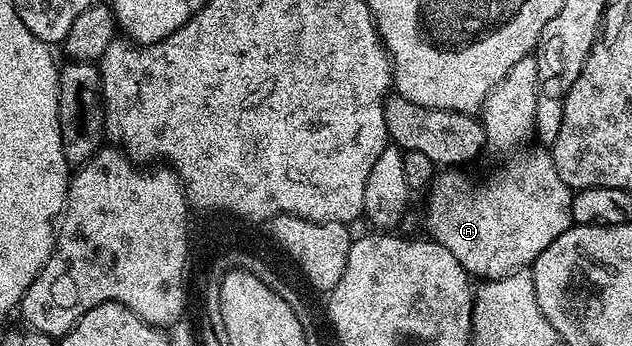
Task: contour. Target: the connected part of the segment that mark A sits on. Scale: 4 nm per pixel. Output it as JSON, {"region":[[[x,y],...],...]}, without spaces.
{"region":[[[532,54],[524,55],[519,61],[515,61],[515,65],[507,73],[507,77],[503,81],[499,81],[499,85],[495,85],[492,93],[485,98],[485,106],[479,112],[479,118],[482,125],[485,126],[485,141],[488,150],[494,151],[497,155],[509,155],[505,159],[505,164],[501,167],[501,172],[494,179],[489,179],[486,183],[481,183],[478,187],[473,187],[473,183],[464,175],[461,169],[445,169],[434,178],[431,186],[428,188],[429,208],[425,211],[425,223],[429,226],[428,234],[431,236],[432,242],[443,245],[451,253],[455,253],[455,261],[459,261],[459,265],[463,265],[463,269],[478,280],[488,281],[491,279],[502,279],[508,275],[513,275],[517,271],[524,271],[532,268],[533,263],[539,257],[539,253],[543,253],[543,249],[547,249],[547,245],[551,245],[551,241],[555,241],[555,237],[563,234],[567,228],[574,226],[573,214],[571,213],[571,205],[573,204],[574,192],[563,181],[563,177],[559,177],[559,173],[555,169],[555,161],[552,154],[546,148],[540,145],[532,145],[535,139],[535,105],[537,104],[537,61]]]}

